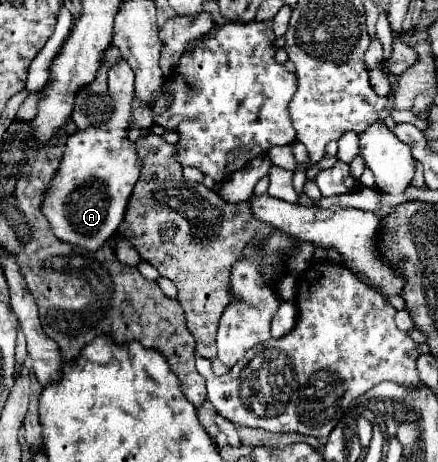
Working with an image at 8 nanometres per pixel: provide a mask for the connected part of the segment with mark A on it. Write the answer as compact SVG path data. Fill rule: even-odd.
M124 60L108 70L108 92L114 106L112 118L106 124L78 130L68 138L58 176L54 178L54 184L50 184L46 204L42 204L42 210L60 240L92 252L118 230L130 192L140 174L140 160L134 152L134 144L126 140L134 102L134 72Z

